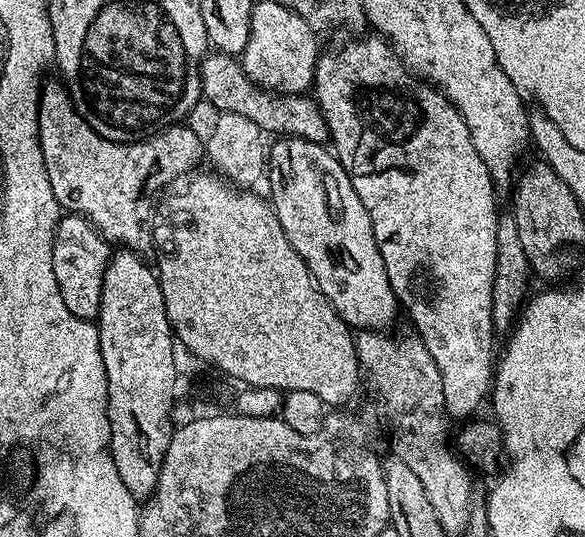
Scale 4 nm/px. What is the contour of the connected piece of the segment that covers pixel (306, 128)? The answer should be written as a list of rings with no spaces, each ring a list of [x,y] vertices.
[[[219,52],[203,57],[201,66],[201,84],[203,97],[217,111],[236,113],[255,122],[264,134],[270,132],[274,138],[294,137],[325,145],[330,140],[330,131],[324,114],[317,103],[306,94],[279,94],[259,88],[252,84],[235,58]]]

